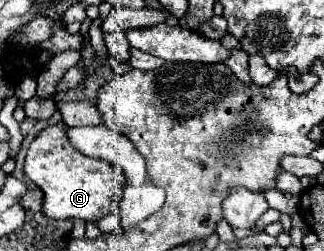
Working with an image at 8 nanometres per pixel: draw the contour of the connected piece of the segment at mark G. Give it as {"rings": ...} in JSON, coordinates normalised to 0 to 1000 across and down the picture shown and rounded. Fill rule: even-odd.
{"rings":[[[194,482],[133,514],[108,562],[90,586],[83,633],[77,633],[77,697],[133,761],[133,857],[157,865],[157,873],[256,873],[256,880],[281,880],[299,888],[312,865],[336,857],[336,849],[367,849],[367,801],[380,785],[380,753],[386,753],[386,697],[380,673],[361,665],[343,641],[324,633],[299,633],[299,625],[269,625],[256,610],[244,610],[207,546],[207,498]]]}

